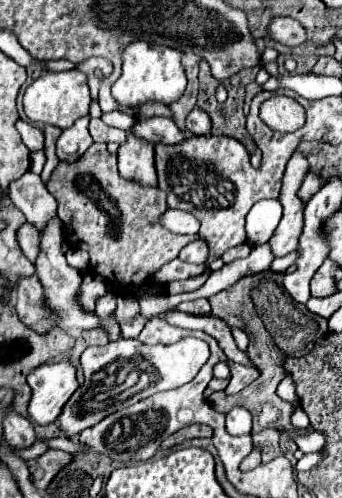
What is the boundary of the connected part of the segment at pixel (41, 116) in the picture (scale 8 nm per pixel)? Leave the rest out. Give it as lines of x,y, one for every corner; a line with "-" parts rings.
77,68
63,70
63,72
45,72
23,94
23,106
25,106
27,118
31,122
53,124
57,128
69,128
77,118
87,116
89,102
91,102
91,96
87,86
87,76

